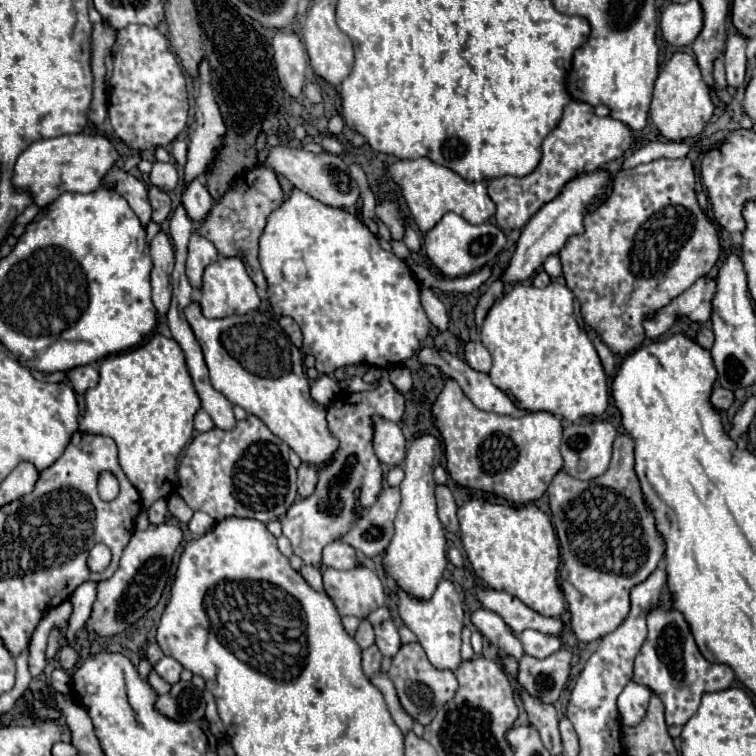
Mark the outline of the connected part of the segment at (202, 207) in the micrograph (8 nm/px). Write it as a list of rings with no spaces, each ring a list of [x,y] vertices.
[[[196,178],[192,184],[188,184],[182,200],[184,200],[184,208],[186,208],[188,216],[194,222],[204,222],[214,206],[202,178]]]

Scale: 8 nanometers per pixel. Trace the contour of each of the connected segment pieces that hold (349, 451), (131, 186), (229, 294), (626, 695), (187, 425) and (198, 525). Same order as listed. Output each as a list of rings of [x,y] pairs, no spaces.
[[[382,370],[380,384],[368,392],[360,394],[346,394],[336,398],[328,406],[328,426],[332,434],[340,440],[338,454],[334,462],[324,466],[324,470],[318,472],[318,484],[312,494],[312,498],[304,498],[294,502],[286,516],[280,518],[282,522],[282,534],[290,540],[292,550],[296,556],[304,560],[304,564],[320,566],[320,554],[322,548],[334,540],[340,538],[340,534],[346,534],[350,526],[356,522],[356,516],[352,514],[354,506],[354,490],[360,488],[360,502],[364,508],[372,506],[376,500],[380,488],[382,488],[382,468],[380,462],[376,462],[374,454],[374,420],[372,416],[380,416],[384,420],[400,422],[404,416],[404,396],[396,390],[396,386],[388,378],[388,370]]]
[[[112,168],[108,172],[108,176],[104,178],[104,186],[114,186],[114,190],[126,198],[126,202],[130,204],[130,208],[136,212],[136,216],[140,218],[142,226],[146,226],[150,222],[150,202],[148,202],[148,190],[146,184],[136,180],[134,176],[130,176],[128,172],[122,172],[120,168]]]
[[[220,258],[204,270],[202,288],[200,288],[200,310],[206,318],[226,318],[232,314],[246,314],[260,306],[256,286],[250,280],[244,262],[240,258]]]
[[[630,682],[624,688],[624,692],[618,696],[618,710],[622,716],[622,724],[636,726],[636,722],[640,722],[646,714],[650,696],[652,696],[652,692],[648,690],[648,686]]]
[[[154,334],[146,344],[102,360],[100,382],[84,394],[86,410],[80,432],[110,436],[120,454],[120,466],[132,486],[140,492],[144,508],[158,498],[168,498],[178,488],[176,466],[182,450],[192,442],[194,416],[200,398],[184,364],[180,346]]]
[[[194,512],[194,518],[190,520],[188,528],[190,528],[190,532],[192,532],[192,534],[202,536],[202,534],[210,532],[210,530],[214,528],[214,524],[216,524],[216,522],[214,522],[208,514],[204,514],[204,512]]]

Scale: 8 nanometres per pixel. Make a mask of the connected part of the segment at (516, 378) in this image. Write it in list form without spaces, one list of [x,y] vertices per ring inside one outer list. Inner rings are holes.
[[[552,280],[546,288],[516,284],[486,314],[480,328],[482,344],[492,354],[492,382],[512,396],[516,408],[546,410],[570,422],[582,416],[600,416],[608,406],[608,376],[574,314],[574,294]]]

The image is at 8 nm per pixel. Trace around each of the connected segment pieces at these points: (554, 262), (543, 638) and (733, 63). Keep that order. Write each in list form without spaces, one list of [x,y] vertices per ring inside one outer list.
[[[550,256],[546,262],[544,262],[544,270],[550,278],[560,278],[562,276],[562,264],[560,264],[560,258],[558,256]]]
[[[524,630],[518,638],[524,646],[524,652],[528,656],[534,656],[534,658],[546,658],[546,656],[550,656],[562,648],[562,642],[558,638],[540,634],[536,630]]]
[[[738,34],[726,38],[724,68],[726,68],[728,86],[738,88],[744,82],[744,74],[746,74],[746,40]]]

